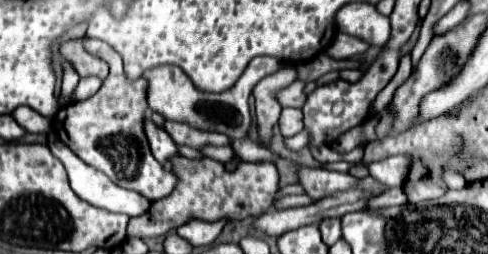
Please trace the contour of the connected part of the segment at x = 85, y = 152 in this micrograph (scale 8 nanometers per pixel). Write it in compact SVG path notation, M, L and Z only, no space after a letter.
M83 37L83 47L91 55L97 55L109 63L109 75L103 81L103 87L89 99L71 103L65 107L63 119L63 141L65 145L87 165L103 171L119 187L141 193L153 202L167 197L175 183L177 175L164 167L151 155L147 135L143 133L147 105L147 81L127 81L123 73L123 57L109 47L105 41Z

